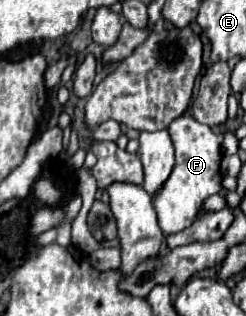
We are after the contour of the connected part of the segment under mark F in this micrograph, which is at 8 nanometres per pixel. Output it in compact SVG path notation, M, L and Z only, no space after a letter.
M182 115L176 121L172 121L172 125L168 127L170 139L174 143L174 151L176 151L176 165L172 169L172 175L168 177L168 181L164 183L164 189L160 189L160 193L154 197L154 209L158 215L158 225L162 229L164 235L174 235L182 229L186 229L188 225L192 225L192 221L196 219L202 201L214 193L218 193L222 189L220 181L220 159L222 159L222 147L218 141L218 135L208 127L198 123L194 117L190 115Z

